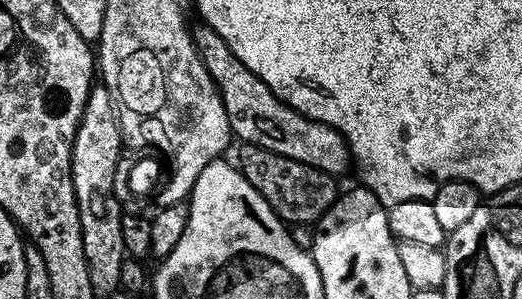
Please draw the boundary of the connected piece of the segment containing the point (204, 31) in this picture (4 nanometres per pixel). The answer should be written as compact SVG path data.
M203 23L197 25L192 29L192 38L206 71L210 71L210 79L214 79L218 87L222 107L226 107L231 136L241 137L239 140L245 145L266 147L266 151L274 151L274 155L286 155L286 159L298 159L298 163L306 163L331 177L343 178L343 173L354 165L345 137L326 123L303 117L294 107L278 99L274 91L270 91L270 87L262 83L238 55L234 55L234 51L230 51L226 39L222 39L218 31Z

